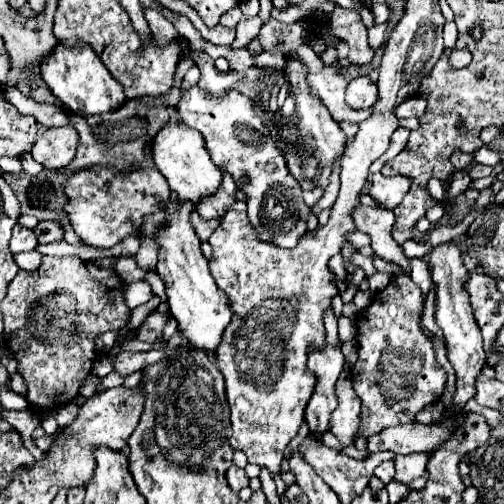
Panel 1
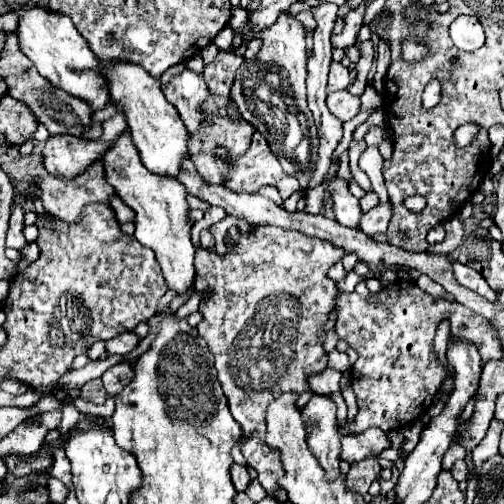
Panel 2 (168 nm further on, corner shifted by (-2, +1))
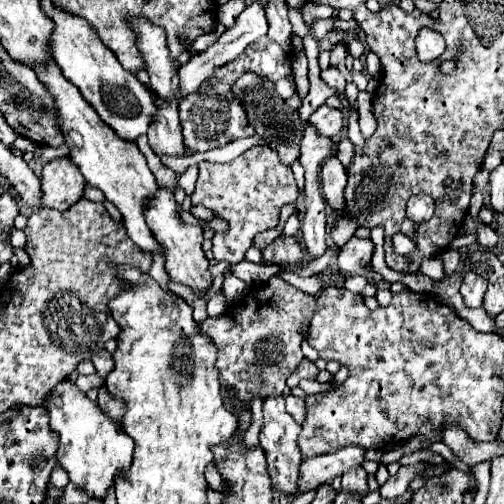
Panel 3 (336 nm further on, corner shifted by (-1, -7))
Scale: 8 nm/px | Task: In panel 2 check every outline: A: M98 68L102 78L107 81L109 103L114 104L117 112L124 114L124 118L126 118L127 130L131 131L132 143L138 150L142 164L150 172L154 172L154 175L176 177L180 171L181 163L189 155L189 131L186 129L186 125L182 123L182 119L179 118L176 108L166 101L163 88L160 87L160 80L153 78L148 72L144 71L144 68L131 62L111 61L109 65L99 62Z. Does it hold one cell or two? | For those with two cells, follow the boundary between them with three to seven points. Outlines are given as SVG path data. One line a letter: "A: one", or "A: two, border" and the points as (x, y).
A: one

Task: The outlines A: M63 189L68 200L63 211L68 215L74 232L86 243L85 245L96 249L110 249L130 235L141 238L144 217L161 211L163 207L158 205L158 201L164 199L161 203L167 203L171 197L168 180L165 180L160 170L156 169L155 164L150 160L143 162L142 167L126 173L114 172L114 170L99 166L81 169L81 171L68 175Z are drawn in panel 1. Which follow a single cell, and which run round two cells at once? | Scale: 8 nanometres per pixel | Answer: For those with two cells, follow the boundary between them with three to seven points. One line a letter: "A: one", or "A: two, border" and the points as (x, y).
A: one

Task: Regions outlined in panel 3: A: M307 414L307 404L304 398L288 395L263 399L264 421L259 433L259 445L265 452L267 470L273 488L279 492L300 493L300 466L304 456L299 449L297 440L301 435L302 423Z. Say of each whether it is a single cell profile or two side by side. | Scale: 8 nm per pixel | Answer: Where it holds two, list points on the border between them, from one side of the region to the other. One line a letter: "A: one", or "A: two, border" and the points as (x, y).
A: two, border (285, 397), (285, 408), (301, 423)

